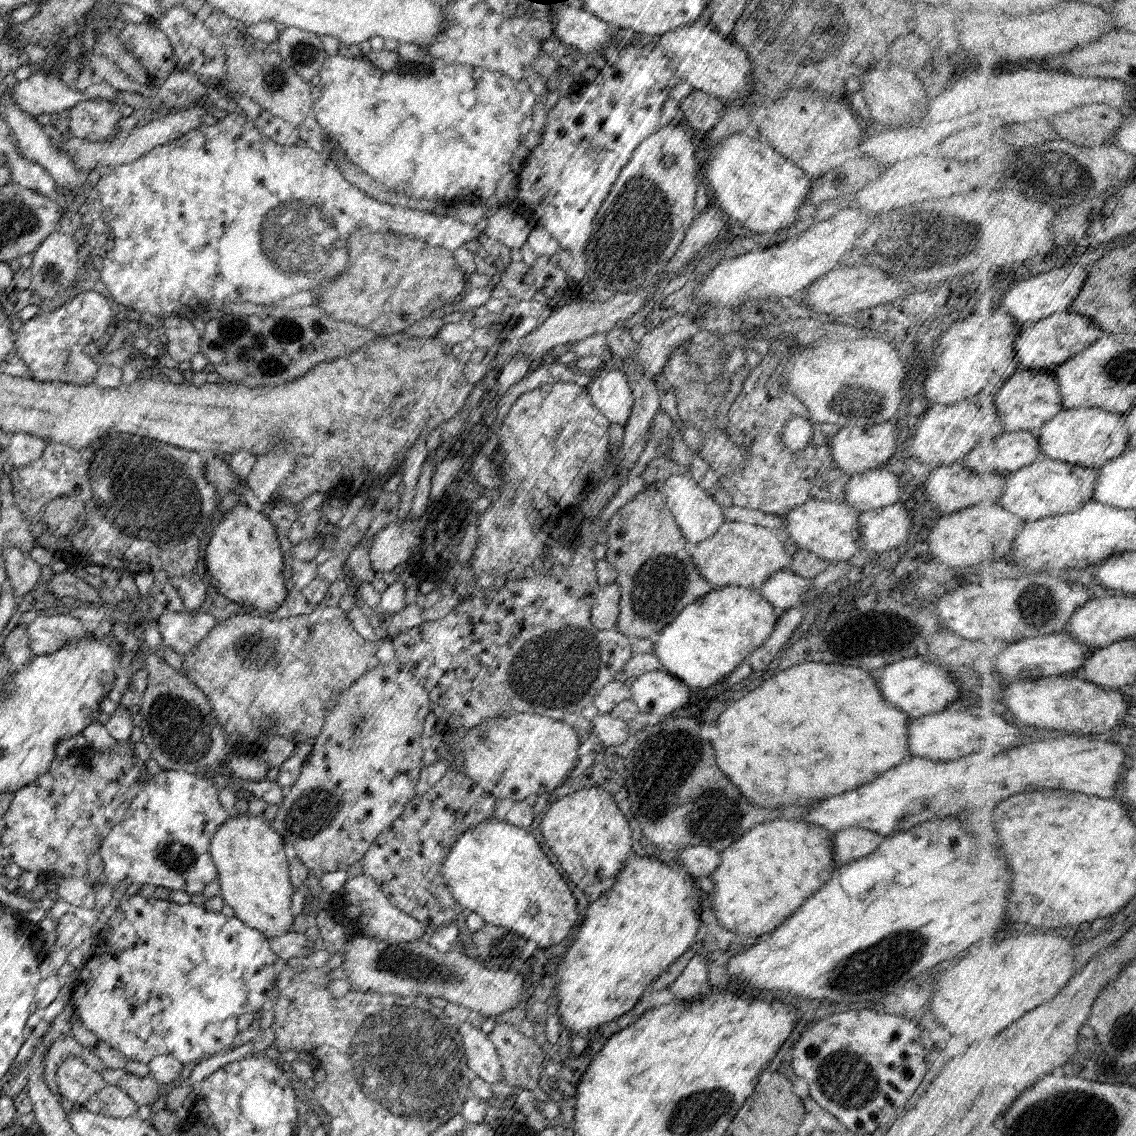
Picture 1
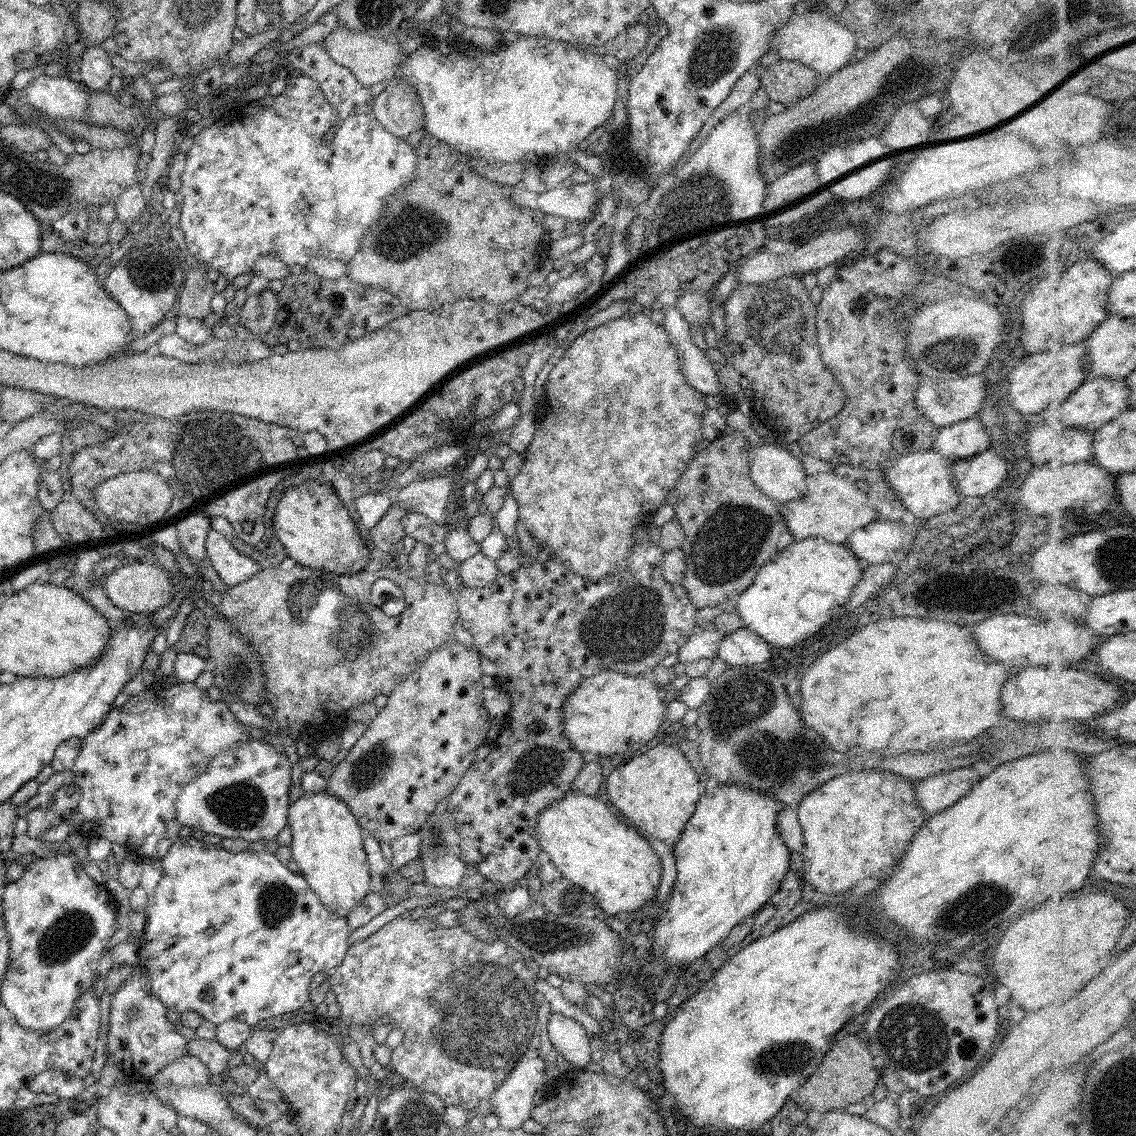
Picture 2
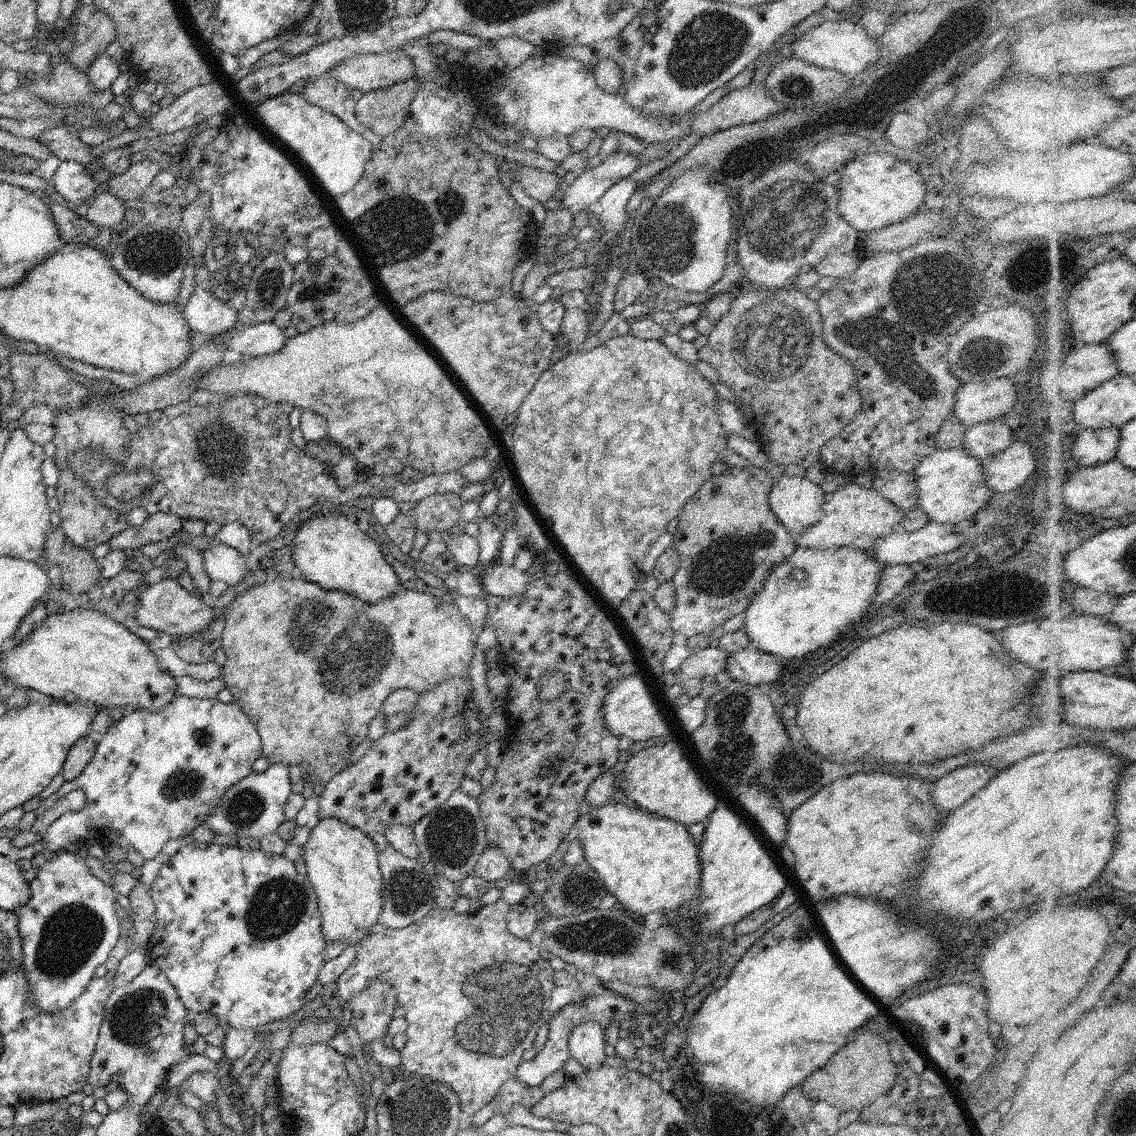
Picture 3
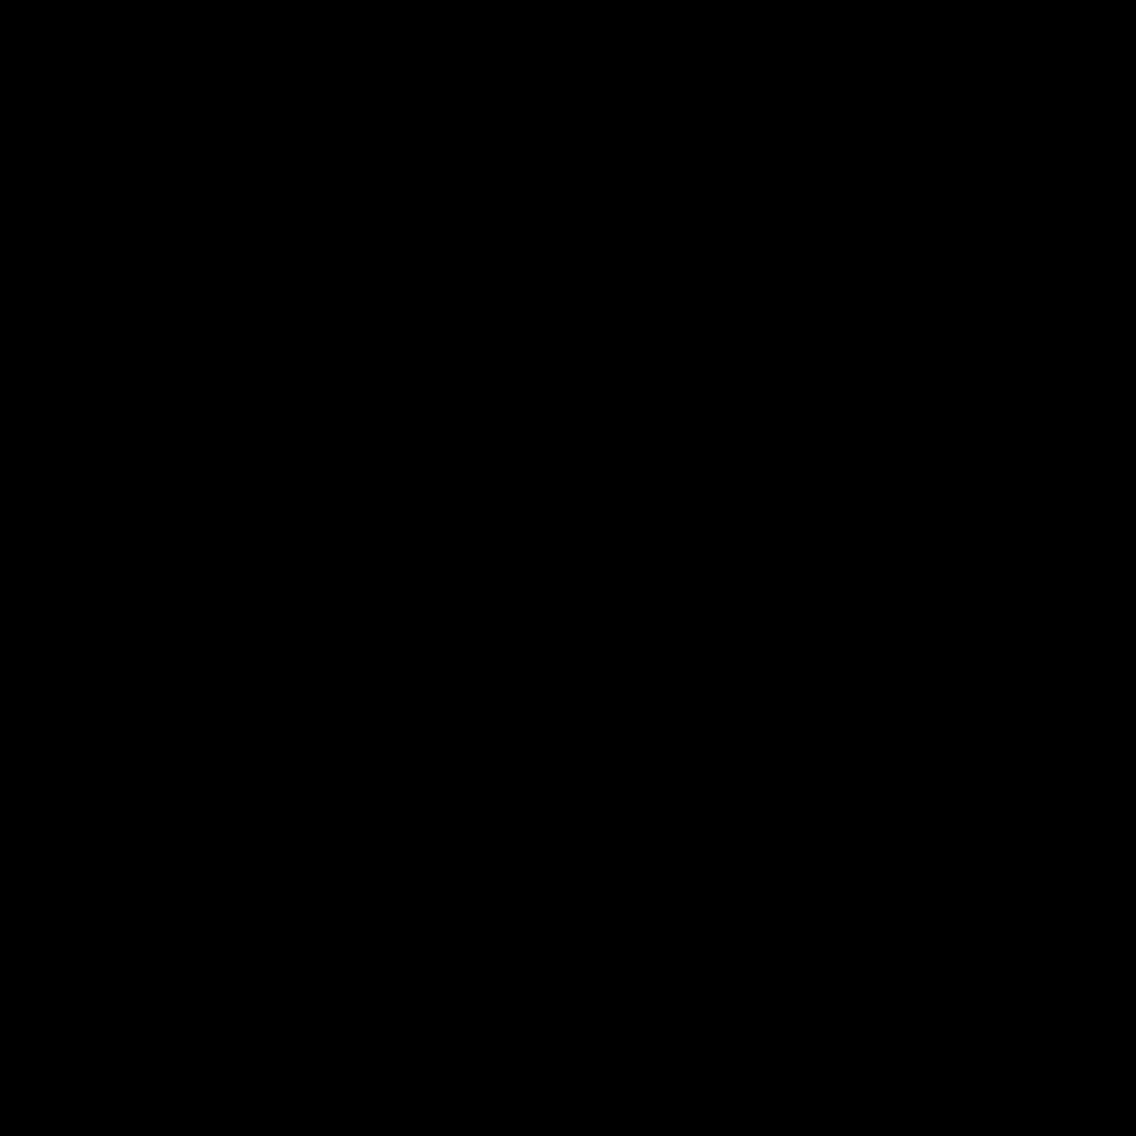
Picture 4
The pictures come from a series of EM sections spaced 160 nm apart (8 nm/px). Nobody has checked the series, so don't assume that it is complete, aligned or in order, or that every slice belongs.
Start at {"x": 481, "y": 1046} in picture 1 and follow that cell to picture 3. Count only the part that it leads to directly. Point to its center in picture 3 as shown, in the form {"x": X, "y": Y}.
{"x": 586, "y": 1043}

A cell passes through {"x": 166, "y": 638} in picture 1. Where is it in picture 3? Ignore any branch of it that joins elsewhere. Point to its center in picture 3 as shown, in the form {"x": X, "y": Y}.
{"x": 221, "y": 563}

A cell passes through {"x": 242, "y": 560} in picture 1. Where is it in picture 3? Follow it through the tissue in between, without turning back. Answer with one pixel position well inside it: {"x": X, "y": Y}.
{"x": 331, "y": 552}

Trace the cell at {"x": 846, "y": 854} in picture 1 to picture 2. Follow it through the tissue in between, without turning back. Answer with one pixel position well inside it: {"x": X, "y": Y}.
{"x": 936, "y": 794}

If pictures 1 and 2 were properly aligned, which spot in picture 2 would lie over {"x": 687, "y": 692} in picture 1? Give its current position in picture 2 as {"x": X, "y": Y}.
{"x": 754, "y": 646}

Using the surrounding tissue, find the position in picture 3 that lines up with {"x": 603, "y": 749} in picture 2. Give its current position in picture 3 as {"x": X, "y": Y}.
{"x": 622, "y": 741}

